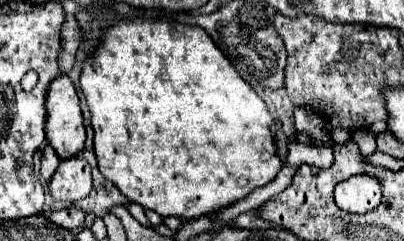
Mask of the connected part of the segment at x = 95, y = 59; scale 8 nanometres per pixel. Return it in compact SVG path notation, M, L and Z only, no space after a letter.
M135 18L132 20L117 20L114 24L130 24L130 26L108 26L104 28L104 34L100 38L100 44L96 52L92 52L84 64L80 74L80 88L86 96L90 114L92 114L92 128L94 128L94 154L98 158L98 168L104 178L114 182L120 192L136 204L142 204L148 210L154 210L162 216L180 216L180 218L198 218L212 214L236 200L246 198L252 190L272 182L276 174L280 172L280 156L276 150L276 130L274 120L264 104L264 100L248 86L234 70L234 66L228 62L228 58L216 48L208 32L204 32L200 26L179 24L170 20L157 18Z

